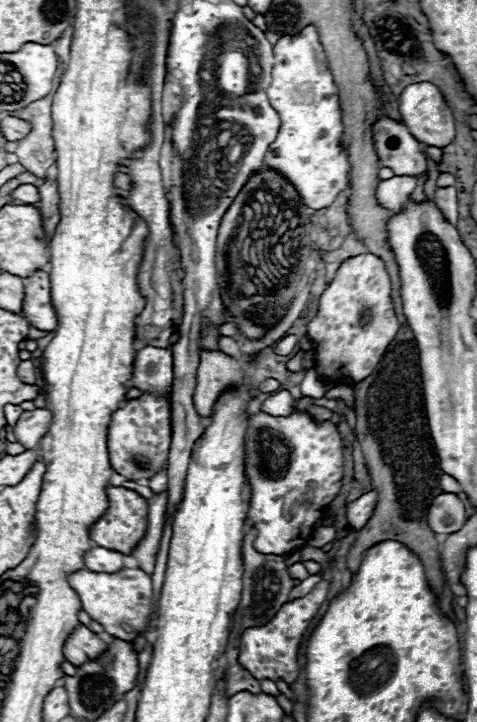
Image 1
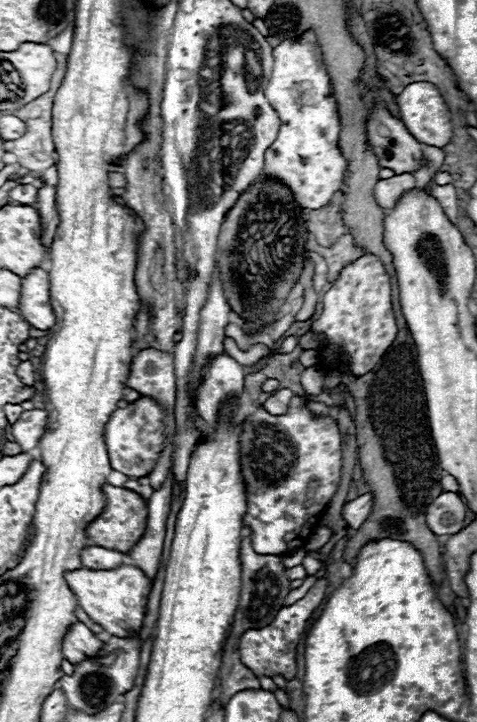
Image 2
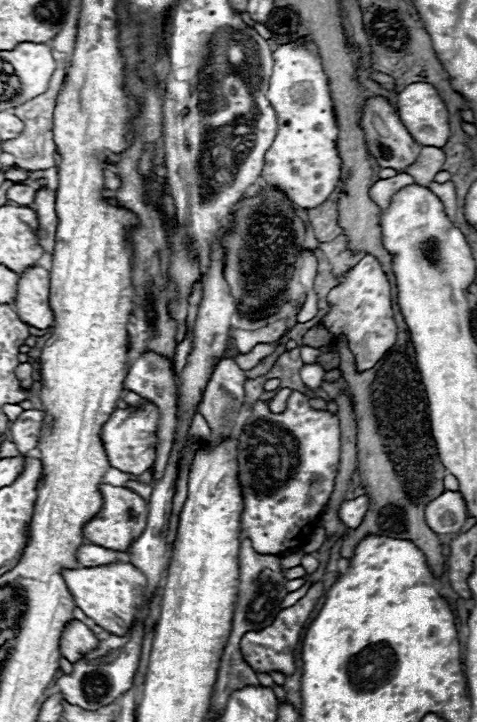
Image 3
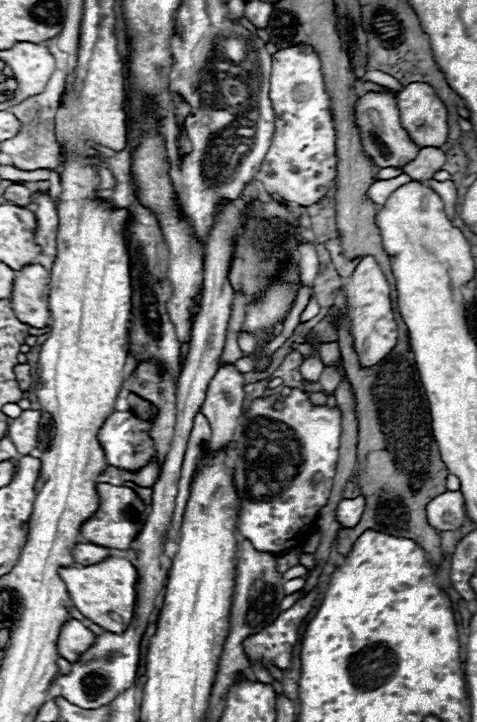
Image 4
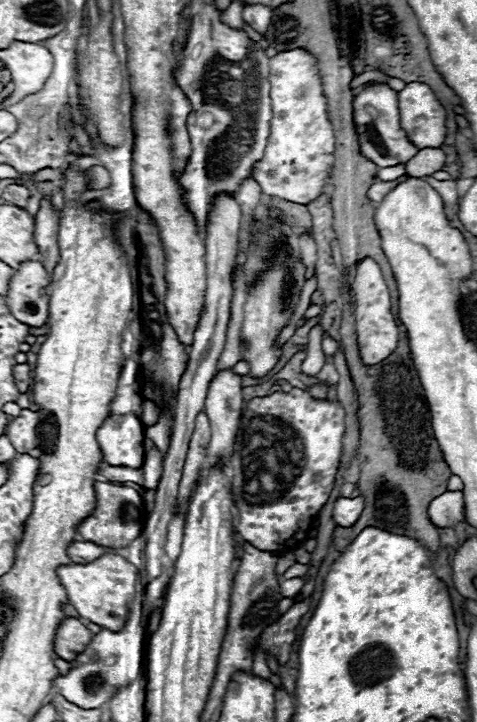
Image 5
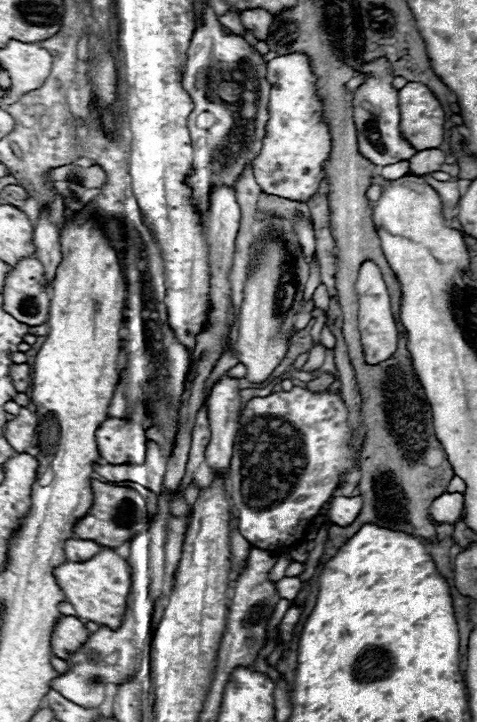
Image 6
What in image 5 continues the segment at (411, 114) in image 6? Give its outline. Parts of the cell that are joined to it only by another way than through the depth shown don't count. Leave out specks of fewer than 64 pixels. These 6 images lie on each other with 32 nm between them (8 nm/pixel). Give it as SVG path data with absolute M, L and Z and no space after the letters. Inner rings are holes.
M410 82L398 92L400 126L408 140L418 148L440 148L446 138L446 110L420 82Z

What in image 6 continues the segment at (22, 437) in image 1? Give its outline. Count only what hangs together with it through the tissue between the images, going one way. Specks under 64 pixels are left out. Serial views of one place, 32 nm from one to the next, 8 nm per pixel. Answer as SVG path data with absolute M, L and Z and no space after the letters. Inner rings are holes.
M22 408L20 414L4 426L2 436L16 452L26 452L34 444L36 422L36 414L32 414L28 408Z

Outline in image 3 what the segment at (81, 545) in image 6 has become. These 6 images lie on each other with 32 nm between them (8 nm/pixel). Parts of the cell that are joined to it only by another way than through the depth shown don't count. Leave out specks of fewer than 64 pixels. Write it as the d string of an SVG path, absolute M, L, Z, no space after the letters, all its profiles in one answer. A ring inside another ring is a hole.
M82 544L76 552L76 558L82 566L90 566L90 564L108 564L110 560L118 560L118 554L114 550L96 544Z

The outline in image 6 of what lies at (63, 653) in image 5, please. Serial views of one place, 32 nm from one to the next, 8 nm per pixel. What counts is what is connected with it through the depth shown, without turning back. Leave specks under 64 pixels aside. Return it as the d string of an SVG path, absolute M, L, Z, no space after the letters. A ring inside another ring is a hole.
M60 616L50 636L52 654L66 660L66 656L70 656L78 644L86 642L86 636L90 636L90 632L76 616Z

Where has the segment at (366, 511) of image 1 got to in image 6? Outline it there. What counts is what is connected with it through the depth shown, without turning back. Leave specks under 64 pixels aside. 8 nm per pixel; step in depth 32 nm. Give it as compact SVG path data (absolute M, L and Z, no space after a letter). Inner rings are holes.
M336 496L330 500L330 508L328 508L328 518L332 524L350 524L354 522L354 518L358 516L362 508L362 498L360 496Z

